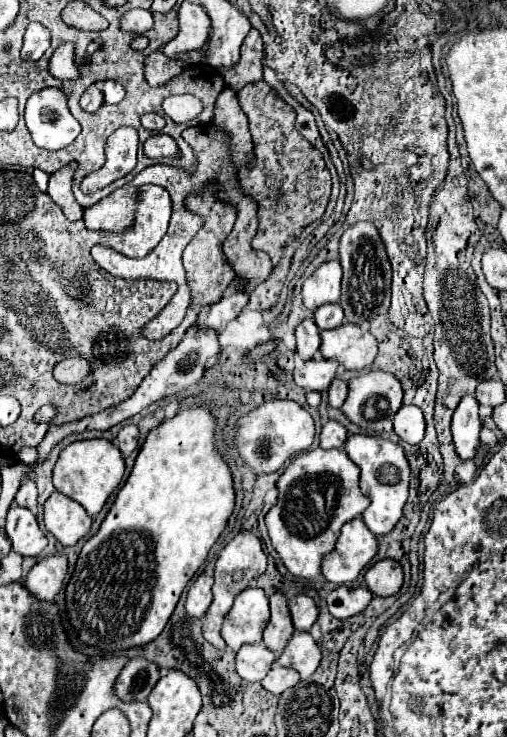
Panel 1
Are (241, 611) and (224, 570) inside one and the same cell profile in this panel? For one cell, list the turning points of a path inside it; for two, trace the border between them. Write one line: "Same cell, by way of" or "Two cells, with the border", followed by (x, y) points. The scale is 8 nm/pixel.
Two cells, with the border (227, 649), (225, 640), (221, 637), (225, 615), (233, 606), (235, 597), (249, 586)

